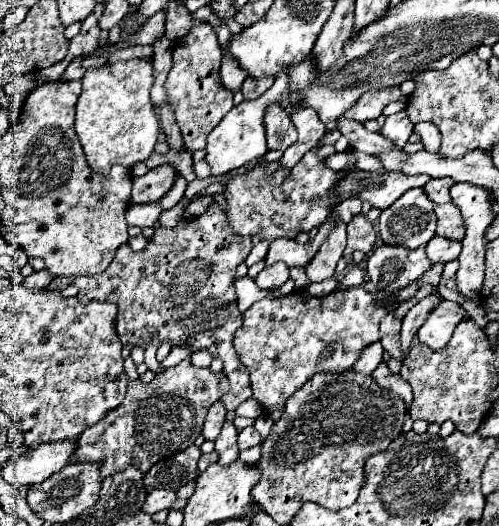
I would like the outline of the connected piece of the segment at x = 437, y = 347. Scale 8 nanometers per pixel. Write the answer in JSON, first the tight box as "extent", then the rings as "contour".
{"extent":[417,301,467,351],"contour":[[[443,301],[437,309],[431,311],[425,325],[417,331],[417,337],[423,345],[429,345],[433,351],[441,351],[449,343],[453,329],[465,317],[467,317],[467,311],[459,303]]]}

